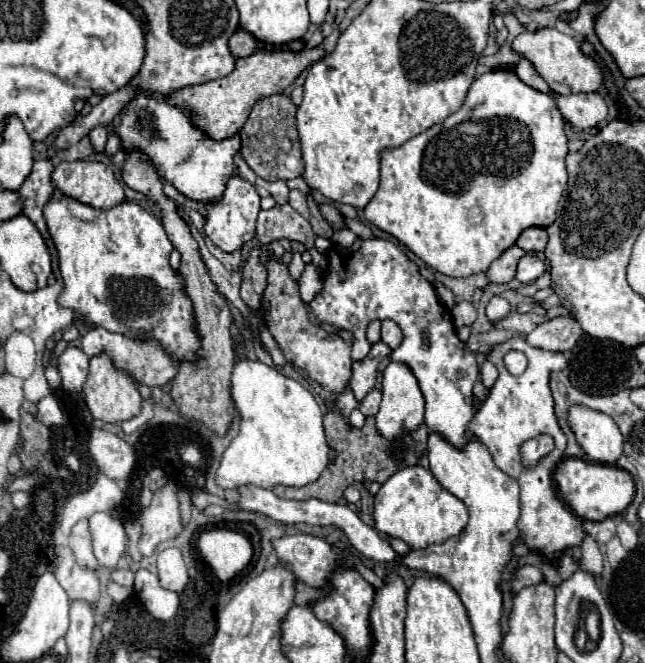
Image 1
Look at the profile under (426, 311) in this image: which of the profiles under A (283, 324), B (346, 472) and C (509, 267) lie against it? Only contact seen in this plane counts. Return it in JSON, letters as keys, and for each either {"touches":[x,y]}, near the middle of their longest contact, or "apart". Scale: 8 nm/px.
{"A":{"touches":[351,352]},"B":{"touches":[427,427]},"C":"apart"}

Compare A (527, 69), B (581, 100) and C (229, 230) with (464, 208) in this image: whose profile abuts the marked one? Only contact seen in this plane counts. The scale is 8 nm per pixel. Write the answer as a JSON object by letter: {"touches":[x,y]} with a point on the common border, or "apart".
{"A":{"touches":[528,85]},"B":{"touches":[557,107]},"C":"apart"}

